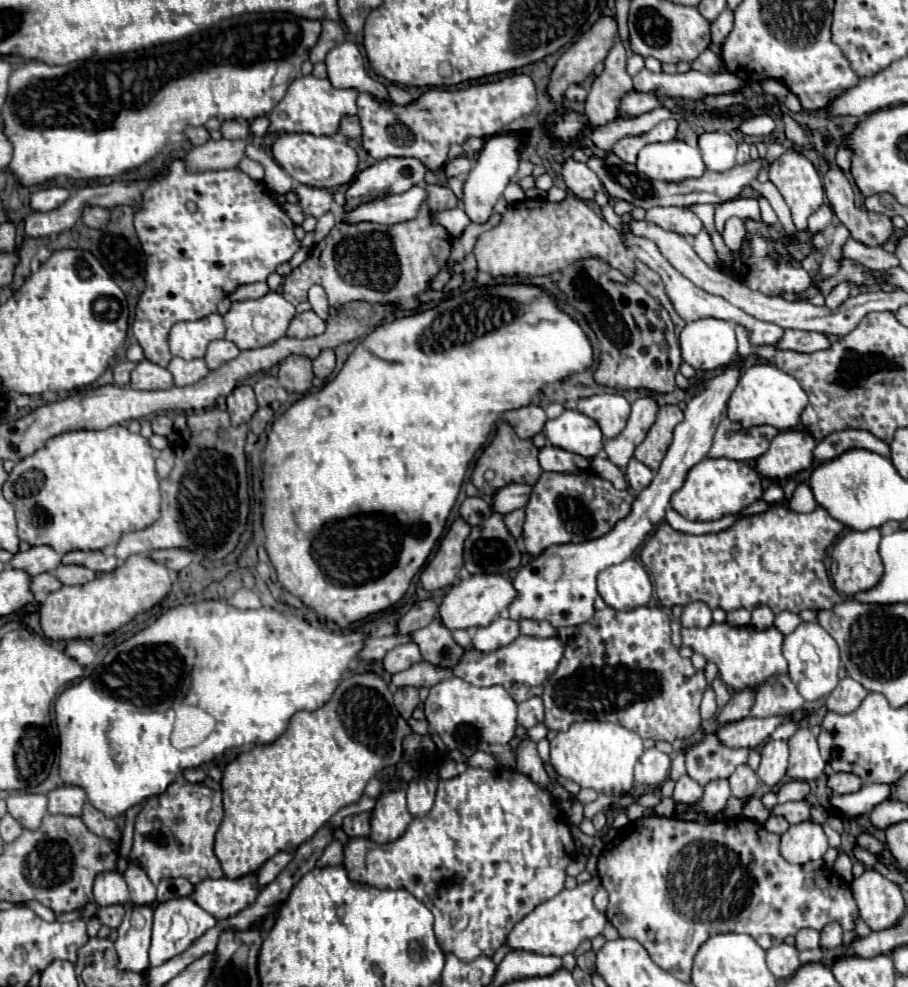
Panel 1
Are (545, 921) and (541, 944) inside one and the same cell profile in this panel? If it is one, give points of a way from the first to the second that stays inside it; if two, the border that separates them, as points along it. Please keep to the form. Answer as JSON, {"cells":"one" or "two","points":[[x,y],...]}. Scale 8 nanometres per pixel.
{"cells":"one","points":[[545,933]]}

